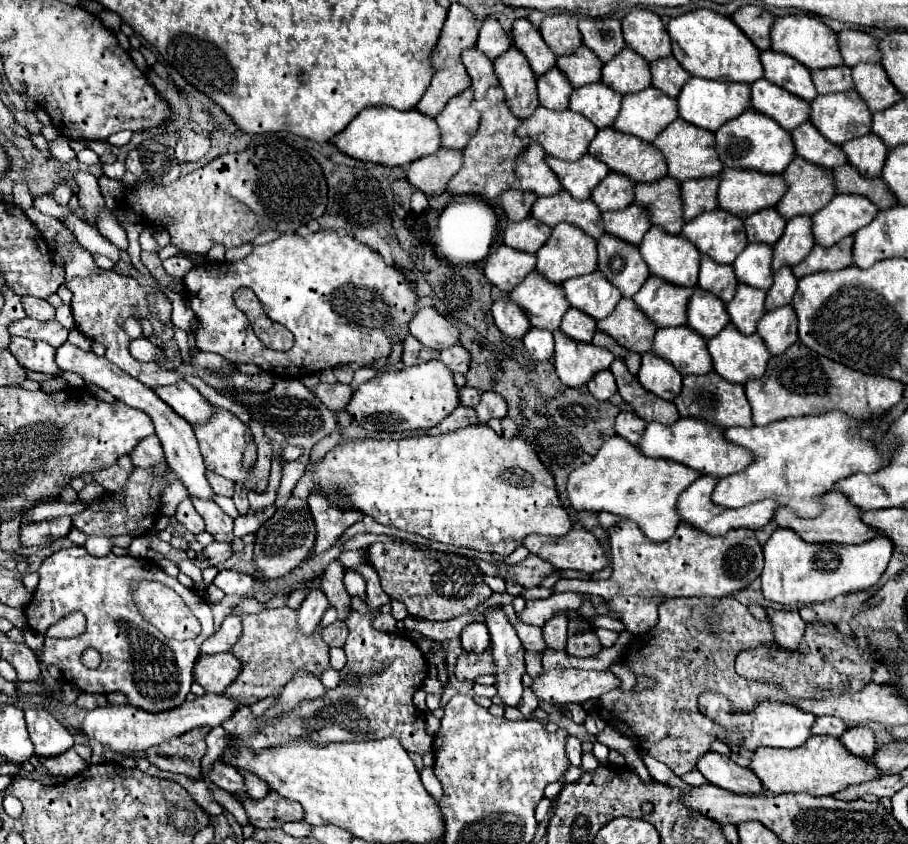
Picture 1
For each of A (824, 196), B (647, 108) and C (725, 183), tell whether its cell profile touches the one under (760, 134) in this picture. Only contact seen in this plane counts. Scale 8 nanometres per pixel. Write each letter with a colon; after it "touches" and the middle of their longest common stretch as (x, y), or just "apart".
A: touches (788, 164)
B: apart
C: touches (752, 170)

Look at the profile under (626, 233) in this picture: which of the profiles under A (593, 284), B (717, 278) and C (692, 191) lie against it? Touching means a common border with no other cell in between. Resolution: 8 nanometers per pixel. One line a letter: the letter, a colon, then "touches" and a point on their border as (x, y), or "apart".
A: apart
B: apart
C: apart

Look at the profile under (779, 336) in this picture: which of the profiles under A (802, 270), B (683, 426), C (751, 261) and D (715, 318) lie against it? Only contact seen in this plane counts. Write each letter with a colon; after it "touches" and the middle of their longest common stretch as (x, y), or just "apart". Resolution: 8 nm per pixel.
A: apart
B: apart
C: apart
D: apart

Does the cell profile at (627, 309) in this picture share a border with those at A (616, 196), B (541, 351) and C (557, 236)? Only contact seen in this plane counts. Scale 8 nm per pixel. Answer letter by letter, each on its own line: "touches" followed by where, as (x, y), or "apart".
A: apart
B: apart
C: apart

